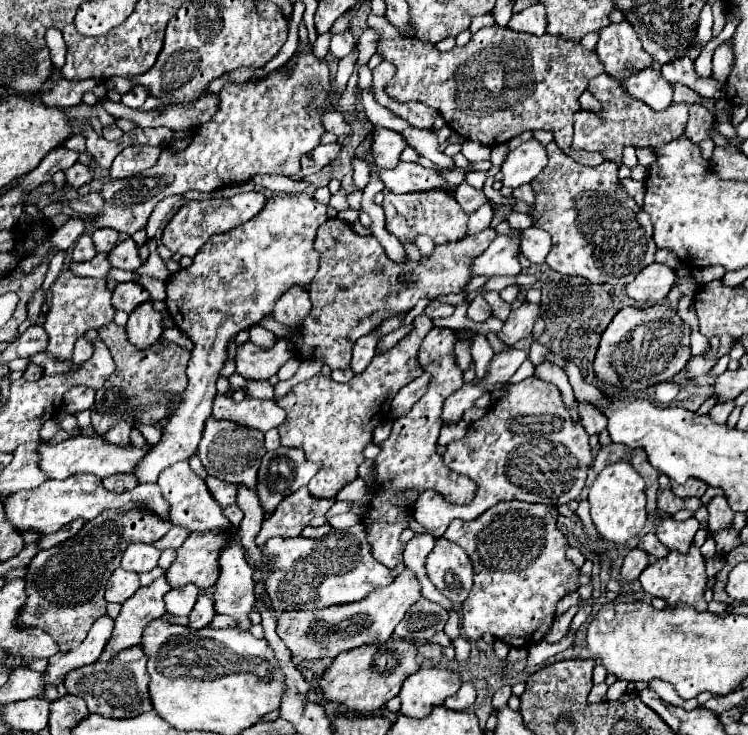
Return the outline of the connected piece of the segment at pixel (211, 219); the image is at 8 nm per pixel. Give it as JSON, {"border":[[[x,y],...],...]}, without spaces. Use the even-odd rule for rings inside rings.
{"border":[[[250,191],[250,193],[240,193],[234,197],[226,199],[208,199],[208,201],[188,201],[166,225],[162,233],[162,243],[172,251],[180,255],[194,257],[204,243],[210,241],[212,235],[222,235],[228,233],[230,229],[250,221],[254,215],[258,215],[266,205],[266,195],[260,191]]]}

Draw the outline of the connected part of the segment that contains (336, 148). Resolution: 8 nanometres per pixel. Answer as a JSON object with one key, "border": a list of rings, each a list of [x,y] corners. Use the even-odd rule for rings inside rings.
{"border":[[[338,141],[336,143],[330,143],[330,145],[318,145],[316,149],[312,149],[310,153],[306,153],[302,157],[302,171],[300,171],[298,177],[292,177],[292,179],[306,179],[308,175],[320,171],[330,161],[338,159],[340,151],[342,151],[342,145]]]}

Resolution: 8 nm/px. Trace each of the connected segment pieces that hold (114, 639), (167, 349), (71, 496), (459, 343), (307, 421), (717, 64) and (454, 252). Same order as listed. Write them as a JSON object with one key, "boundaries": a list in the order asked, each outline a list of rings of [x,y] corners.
{"boundaries":[[[[162,575],[150,587],[140,587],[122,605],[122,611],[116,617],[114,633],[98,661],[110,661],[114,657],[114,653],[140,645],[144,625],[148,625],[154,617],[160,617],[166,613],[164,601],[162,601],[166,591],[170,591],[170,585],[166,583],[166,577]]],[[[114,323],[102,327],[98,331],[98,337],[106,343],[110,349],[116,371],[110,375],[106,385],[96,391],[96,401],[92,405],[92,425],[98,433],[110,431],[118,421],[132,421],[132,427],[140,425],[158,425],[166,415],[172,411],[174,397],[182,393],[186,387],[186,365],[190,361],[190,351],[166,341],[158,339],[148,349],[138,349],[132,345],[126,337],[126,329],[118,327]]],[[[76,473],[68,479],[56,481],[56,479],[46,479],[40,487],[36,489],[24,489],[18,493],[12,493],[4,499],[4,513],[6,519],[18,529],[18,531],[42,531],[42,533],[56,533],[58,529],[62,529],[66,523],[82,517],[86,521],[98,517],[104,509],[130,509],[134,505],[144,505],[148,509],[152,509],[156,515],[168,519],[168,509],[166,509],[166,501],[162,501],[162,493],[158,493],[158,485],[156,483],[146,483],[146,485],[138,485],[136,489],[116,495],[110,493],[108,489],[102,487],[102,479],[94,477],[94,475],[82,475]]],[[[458,339],[456,341],[456,357],[458,357],[458,365],[462,367],[462,371],[468,369],[468,363],[472,361],[470,346],[472,339]]],[[[424,313],[412,323],[412,331],[400,339],[386,353],[374,355],[370,365],[354,375],[348,383],[336,383],[330,377],[316,375],[292,387],[292,391],[278,401],[286,411],[286,421],[280,425],[280,441],[284,447],[300,447],[308,461],[320,463],[320,471],[308,483],[308,491],[318,499],[334,499],[336,493],[358,477],[358,467],[364,461],[364,447],[372,443],[372,433],[384,423],[390,401],[402,385],[422,375],[418,365],[418,345],[430,331],[432,321]]],[[[722,43],[716,51],[714,51],[714,69],[712,69],[712,79],[724,83],[728,79],[728,73],[730,73],[730,63],[732,63],[732,49]]],[[[328,219],[316,233],[314,239],[314,249],[320,253],[320,267],[316,271],[316,277],[310,283],[310,299],[312,299],[312,311],[306,315],[304,321],[300,321],[294,327],[288,327],[290,335],[288,341],[294,345],[296,359],[300,361],[310,361],[310,359],[320,359],[326,363],[330,369],[348,369],[350,367],[350,357],[352,357],[352,345],[356,339],[362,335],[368,335],[374,331],[382,321],[388,317],[396,317],[402,313],[408,313],[418,299],[436,299],[438,295],[444,293],[458,293],[470,279],[470,261],[484,253],[496,237],[496,229],[488,227],[476,235],[466,235],[462,241],[452,241],[444,245],[436,245],[432,255],[424,255],[420,261],[406,259],[404,263],[394,263],[388,259],[384,247],[378,243],[374,235],[358,235],[352,231],[350,223],[342,219]]]]}

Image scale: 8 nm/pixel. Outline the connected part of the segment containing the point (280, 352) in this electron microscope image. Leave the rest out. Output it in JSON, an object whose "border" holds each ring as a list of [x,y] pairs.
{"border":[[[278,339],[268,351],[246,341],[236,349],[236,371],[244,379],[270,379],[292,355],[294,353],[290,353],[290,343],[286,339]]]}

